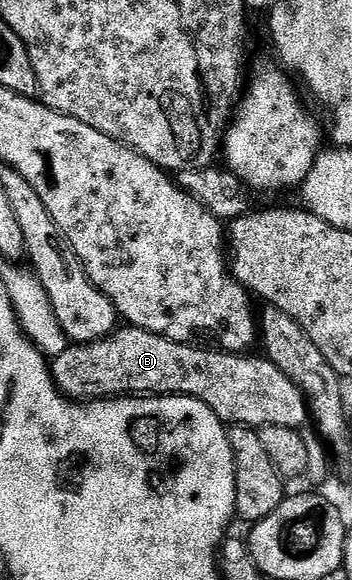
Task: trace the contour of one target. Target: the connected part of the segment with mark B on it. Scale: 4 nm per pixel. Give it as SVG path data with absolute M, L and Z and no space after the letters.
M119 326L114 329L110 335L100 338L99 340L93 340L87 344L75 344L71 343L64 350L64 354L53 357L49 361L50 373L54 379L54 385L63 392L65 396L69 396L72 400L79 402L85 402L89 399L92 400L105 400L107 398L113 398L115 396L149 396L151 394L156 396L191 396L196 398L200 402L204 402L208 407L218 415L223 424L227 426L233 426L236 424L249 424L251 428L257 428L259 430L267 428L268 426L284 426L285 428L297 428L303 427L302 423L308 420L308 401L306 395L302 393L298 388L296 382L292 378L288 378L285 374L275 366L275 364L265 358L259 358L250 356L254 354L235 354L233 352L224 352L221 350L211 350L206 348L193 348L195 345L190 342L183 342L180 340L170 340L167 336L161 336L160 334L152 334L148 330L143 328L135 328L133 326Z

